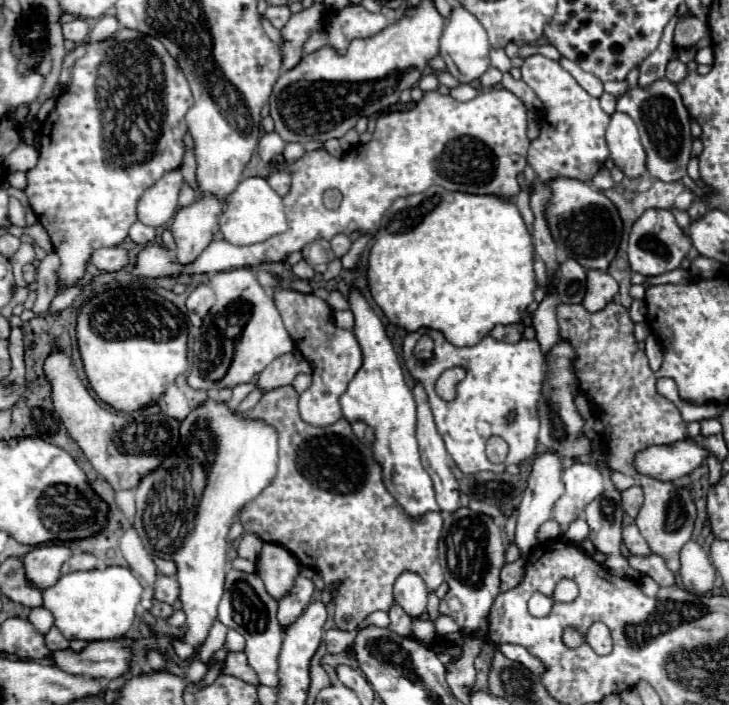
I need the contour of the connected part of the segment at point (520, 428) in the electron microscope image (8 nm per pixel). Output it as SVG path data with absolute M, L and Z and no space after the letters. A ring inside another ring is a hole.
M419 328L405 336L403 358L411 376L425 386L437 432L443 436L445 448L461 472L477 474L483 470L491 470L501 474L507 464L521 464L523 460L535 456L539 434L537 402L545 378L543 354L537 340L519 340L515 344L507 344L485 336L471 348L457 348L447 342L447 338L439 330ZM423 334L429 334L435 340L433 356L427 362L419 362L413 354L413 342L417 342ZM455 366L465 368L467 376L457 384L457 398L453 402L445 402L435 394L435 380L445 370ZM509 414L513 414L513 422L507 422ZM493 434L505 438L505 442L509 444L509 456L501 464L491 464L485 456L485 442Z

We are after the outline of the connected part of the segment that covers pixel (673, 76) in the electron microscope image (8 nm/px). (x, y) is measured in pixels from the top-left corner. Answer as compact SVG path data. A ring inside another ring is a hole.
M671 60L667 64L667 80L671 80L673 84L679 84L683 80L683 76L687 76L687 66L679 60Z

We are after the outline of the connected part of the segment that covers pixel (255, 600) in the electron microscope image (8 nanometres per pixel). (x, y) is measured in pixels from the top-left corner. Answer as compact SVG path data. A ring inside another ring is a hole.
M229 570L225 578L225 594L219 604L219 616L217 616L227 628L237 630L245 636L247 646L245 654L249 658L249 664L257 670L259 682L271 688L279 686L279 648L283 642L283 632L277 622L277 602L267 594L263 582L257 574L245 574L239 570Z

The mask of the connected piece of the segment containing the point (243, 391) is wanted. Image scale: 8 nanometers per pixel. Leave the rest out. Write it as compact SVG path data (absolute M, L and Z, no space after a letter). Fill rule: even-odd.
M255 376L255 380L251 380L251 384L237 384L237 386L233 388L233 396L231 396L231 400L229 400L229 406L231 406L231 408L237 408L239 402L241 402L251 390L255 390L257 378L259 378L259 376Z

